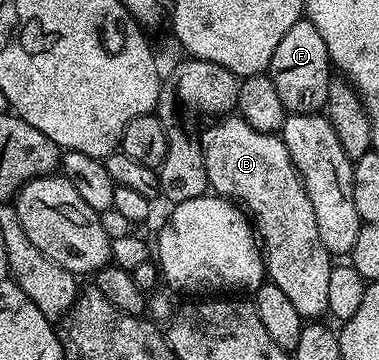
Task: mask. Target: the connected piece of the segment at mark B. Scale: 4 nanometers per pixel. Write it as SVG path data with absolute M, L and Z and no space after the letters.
M228 115L208 125L211 126L208 129L206 126L201 133L208 186L218 196L238 199L253 214L253 225L261 240L265 273L270 284L285 291L285 296L293 303L293 307L297 307L304 319L322 318L319 316L324 316L329 307L329 271L333 264L333 254L327 250L325 243L321 243L321 235L317 235L317 219L313 216L313 205L305 195L305 187L293 167L282 136L257 131L249 127L249 123L245 123L238 115Z

